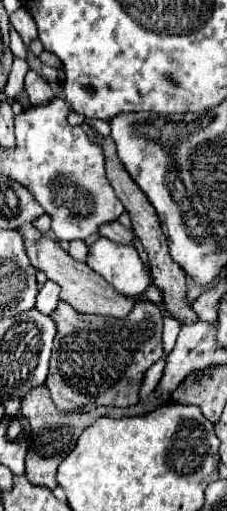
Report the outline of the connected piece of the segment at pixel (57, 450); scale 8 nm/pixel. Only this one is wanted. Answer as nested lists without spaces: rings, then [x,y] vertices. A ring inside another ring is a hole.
[[[45,385],[33,387],[31,391],[27,391],[27,395],[23,395],[23,407],[21,407],[21,413],[31,423],[31,441],[29,441],[29,451],[25,455],[27,477],[35,485],[55,489],[57,487],[55,471],[59,467],[59,461],[63,461],[63,455],[67,455],[67,451],[73,449],[81,431],[85,431],[97,417],[111,415],[111,411],[113,411],[111,407],[97,407],[91,411],[85,411],[85,409],[81,409],[81,411],[59,411],[55,407],[55,403],[51,401],[51,395],[49,395]]]

